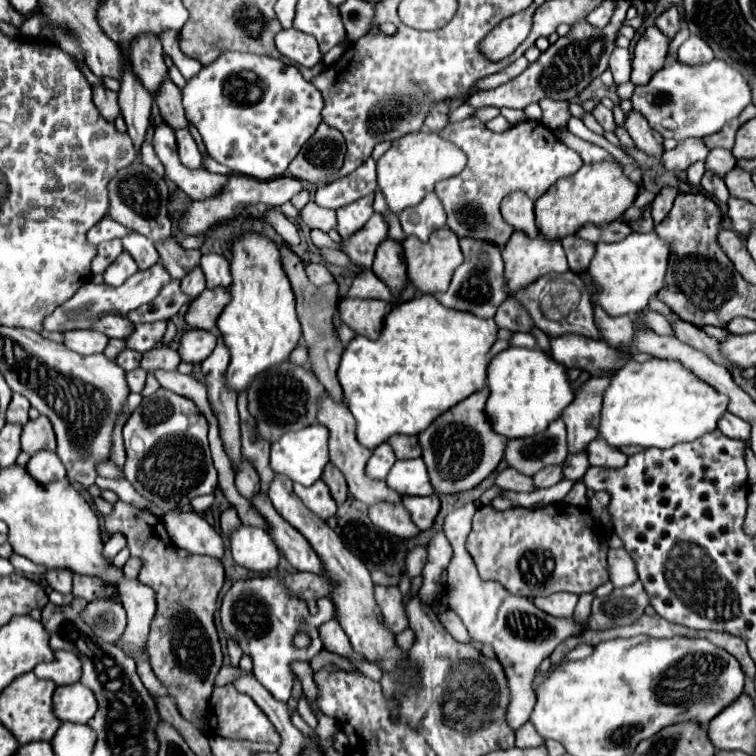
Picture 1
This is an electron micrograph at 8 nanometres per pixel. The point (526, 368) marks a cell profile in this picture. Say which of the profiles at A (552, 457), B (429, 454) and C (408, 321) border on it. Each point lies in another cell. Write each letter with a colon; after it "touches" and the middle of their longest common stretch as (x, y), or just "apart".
A: touches (536, 434)
B: touches (487, 417)
C: touches (485, 374)

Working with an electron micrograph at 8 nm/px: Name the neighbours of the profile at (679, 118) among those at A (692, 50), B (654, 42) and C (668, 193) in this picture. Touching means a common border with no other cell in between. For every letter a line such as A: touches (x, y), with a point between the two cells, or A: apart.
A: touches (694, 64)
B: touches (653, 75)
C: apart

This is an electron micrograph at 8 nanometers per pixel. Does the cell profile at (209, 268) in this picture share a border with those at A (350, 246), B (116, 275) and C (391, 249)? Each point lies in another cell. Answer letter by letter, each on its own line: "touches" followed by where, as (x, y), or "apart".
A: apart
B: apart
C: apart

